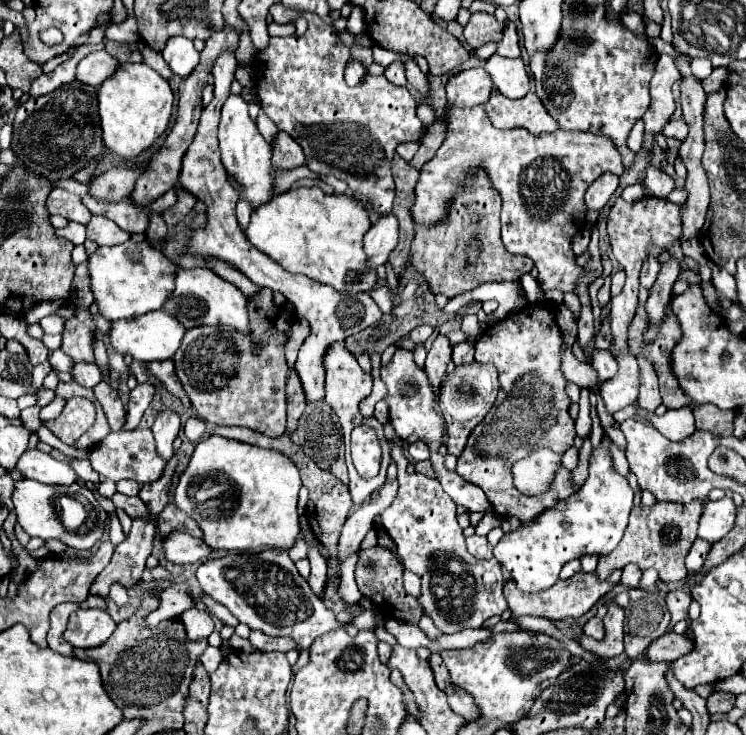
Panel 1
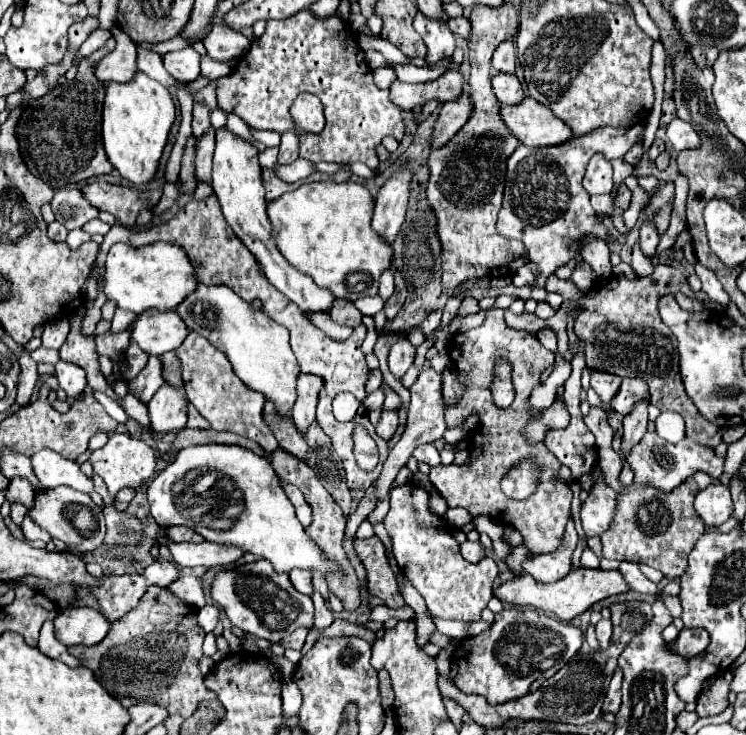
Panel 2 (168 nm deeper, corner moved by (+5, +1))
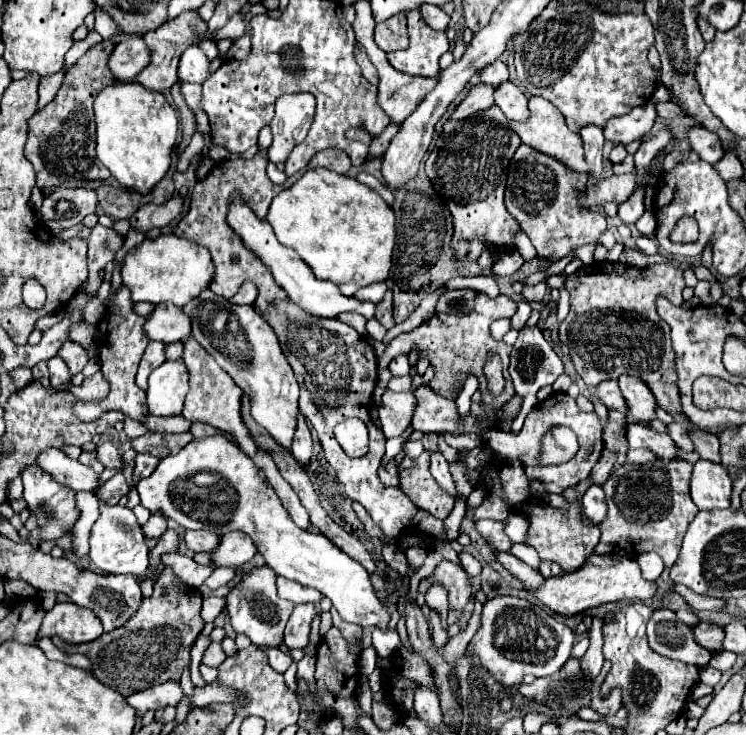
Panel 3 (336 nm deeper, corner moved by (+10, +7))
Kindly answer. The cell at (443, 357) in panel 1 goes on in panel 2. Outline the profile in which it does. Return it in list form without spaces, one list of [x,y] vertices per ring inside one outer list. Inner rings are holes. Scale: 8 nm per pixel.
[[[424,369],[418,377],[418,381],[410,387],[412,393],[412,401],[410,401],[410,409],[408,409],[408,421],[406,421],[406,429],[402,431],[398,443],[394,445],[394,449],[390,451],[382,475],[376,481],[376,493],[378,497],[384,497],[390,491],[390,483],[394,481],[396,473],[406,465],[408,457],[412,455],[412,451],[422,445],[422,443],[434,443],[438,439],[442,439],[444,431],[446,431],[446,421],[444,421],[444,399],[442,399],[442,375],[434,369]]]

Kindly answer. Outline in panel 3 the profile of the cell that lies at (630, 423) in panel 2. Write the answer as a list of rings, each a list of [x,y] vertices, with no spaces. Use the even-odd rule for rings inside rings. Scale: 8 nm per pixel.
[[[605,449],[605,451],[601,453],[601,459],[595,463],[595,467],[593,467],[593,471],[591,471],[593,481],[595,481],[597,485],[603,485],[603,483],[607,481],[607,477],[611,475],[611,471],[613,471],[613,467],[615,467],[615,461],[617,461],[617,453],[615,453],[615,451]]]

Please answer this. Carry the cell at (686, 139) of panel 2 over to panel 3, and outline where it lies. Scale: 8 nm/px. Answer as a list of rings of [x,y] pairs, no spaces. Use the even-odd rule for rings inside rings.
[[[695,125],[695,127],[689,127],[689,129],[685,131],[685,135],[687,135],[687,141],[689,141],[691,149],[693,149],[703,161],[715,163],[715,161],[719,161],[719,159],[723,157],[725,151],[723,151],[723,147],[721,147],[719,137],[717,137],[713,131]]]

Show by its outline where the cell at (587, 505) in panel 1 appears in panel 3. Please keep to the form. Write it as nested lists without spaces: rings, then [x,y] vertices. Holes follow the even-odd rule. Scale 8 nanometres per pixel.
[[[591,485],[591,487],[585,491],[585,495],[583,495],[583,505],[585,505],[587,517],[589,517],[595,525],[601,523],[601,517],[605,517],[605,513],[607,513],[603,489],[601,489],[599,485]]]

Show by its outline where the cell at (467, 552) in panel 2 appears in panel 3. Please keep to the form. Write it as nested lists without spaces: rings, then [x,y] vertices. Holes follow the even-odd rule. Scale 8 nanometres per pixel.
[[[461,551],[459,553],[459,561],[461,561],[461,567],[471,575],[471,577],[477,577],[481,573],[481,563],[467,551]]]

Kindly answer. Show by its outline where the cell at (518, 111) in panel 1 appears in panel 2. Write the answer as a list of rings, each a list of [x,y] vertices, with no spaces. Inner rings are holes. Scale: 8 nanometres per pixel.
[[[526,97],[514,107],[502,105],[500,115],[518,141],[528,147],[562,145],[572,137],[572,129],[532,97]]]

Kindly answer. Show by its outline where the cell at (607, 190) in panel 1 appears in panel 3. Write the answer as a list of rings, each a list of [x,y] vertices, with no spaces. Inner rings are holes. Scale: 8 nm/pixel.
[[[583,127],[583,131],[579,131],[581,139],[583,139],[583,147],[585,147],[585,159],[589,165],[589,175],[593,175],[593,179],[601,179],[603,177],[603,131],[601,127]]]

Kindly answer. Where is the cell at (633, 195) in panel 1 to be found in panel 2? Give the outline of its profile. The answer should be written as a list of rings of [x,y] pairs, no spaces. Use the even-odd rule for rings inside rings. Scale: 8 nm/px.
[[[620,183],[620,185],[618,185],[618,189],[616,189],[614,205],[616,205],[618,209],[622,209],[622,211],[626,211],[626,209],[628,209],[628,205],[630,205],[630,189],[628,189],[624,183]]]

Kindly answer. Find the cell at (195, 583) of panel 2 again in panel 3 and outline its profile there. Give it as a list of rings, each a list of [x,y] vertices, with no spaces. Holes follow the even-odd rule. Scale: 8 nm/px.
[[[219,567],[219,569],[215,569],[215,571],[205,579],[205,585],[211,587],[211,589],[217,589],[217,587],[229,583],[229,581],[233,579],[233,575],[235,575],[235,569],[231,569],[231,567]]]

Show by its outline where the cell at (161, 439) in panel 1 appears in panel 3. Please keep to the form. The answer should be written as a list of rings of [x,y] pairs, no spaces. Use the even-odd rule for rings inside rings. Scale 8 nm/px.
[[[181,359],[165,361],[149,375],[147,409],[155,417],[181,415],[183,401],[187,395],[187,371]]]

